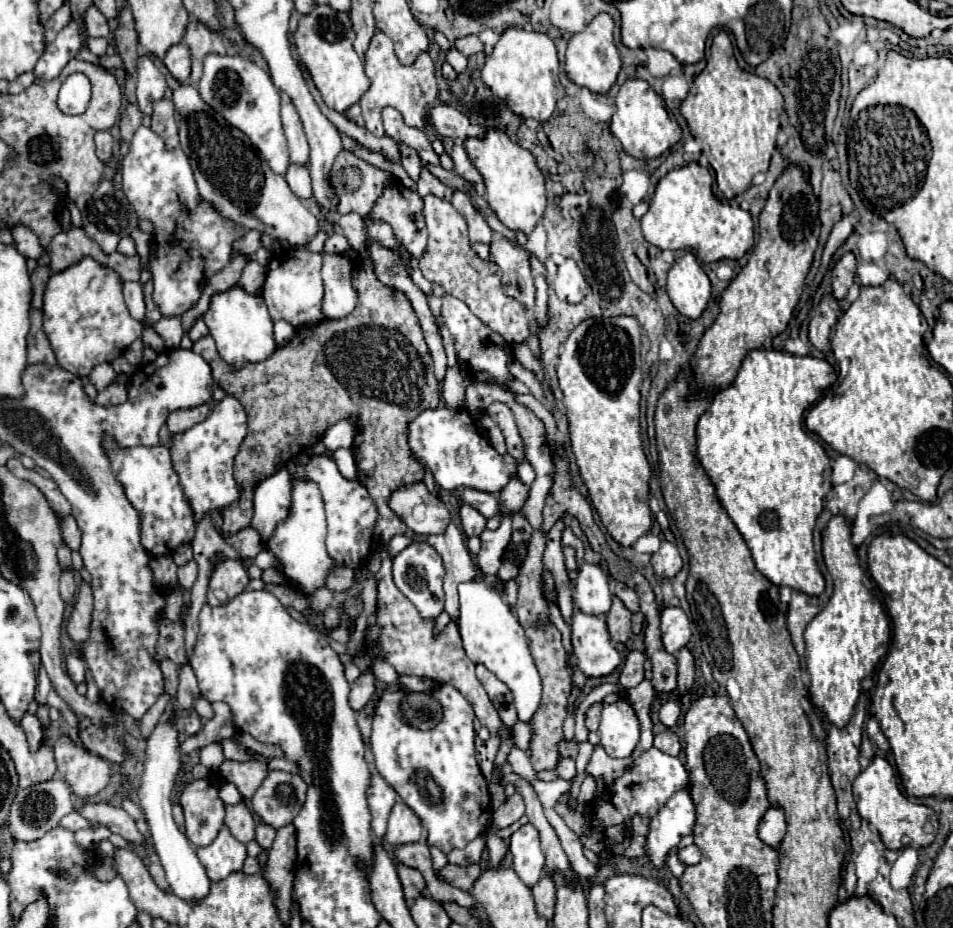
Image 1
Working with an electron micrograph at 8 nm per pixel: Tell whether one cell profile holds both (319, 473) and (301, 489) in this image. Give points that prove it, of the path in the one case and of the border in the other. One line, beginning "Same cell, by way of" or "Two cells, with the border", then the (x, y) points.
Two cells, with the border (291, 478), (307, 479), (318, 484), (325, 505), (327, 519), (326, 547), (330, 557), (334, 558), (334, 562)

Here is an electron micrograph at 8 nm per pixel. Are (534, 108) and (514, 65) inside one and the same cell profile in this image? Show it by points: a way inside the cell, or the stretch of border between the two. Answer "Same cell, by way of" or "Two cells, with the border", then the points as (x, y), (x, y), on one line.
Same cell, by way of (517, 86)

